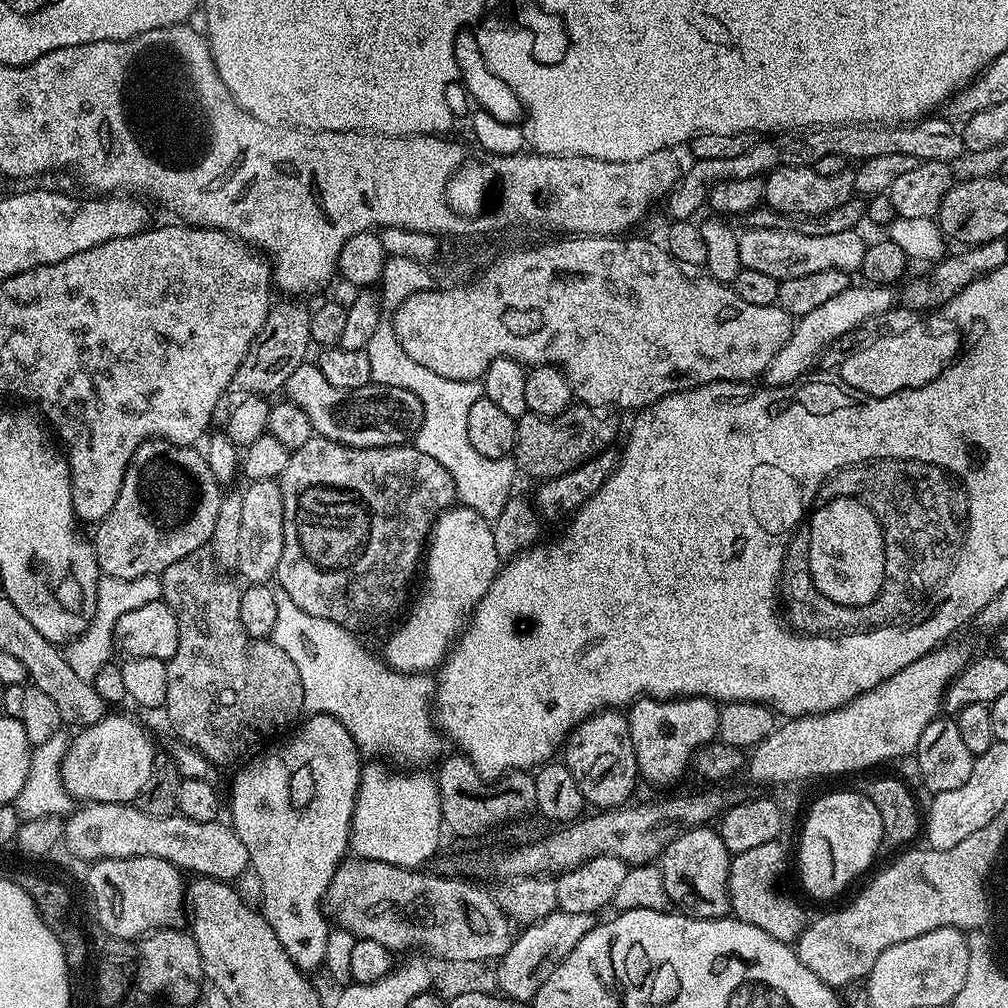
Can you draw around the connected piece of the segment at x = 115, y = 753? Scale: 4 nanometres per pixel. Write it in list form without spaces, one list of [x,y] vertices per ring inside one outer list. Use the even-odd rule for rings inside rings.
[[[109,714],[94,726],[79,729],[71,737],[64,761],[60,767],[62,782],[66,790],[76,802],[94,804],[131,804],[139,801],[140,792],[146,786],[146,778],[150,778],[150,770],[154,766],[154,758],[158,748],[152,745],[148,732],[132,716],[115,716]]]

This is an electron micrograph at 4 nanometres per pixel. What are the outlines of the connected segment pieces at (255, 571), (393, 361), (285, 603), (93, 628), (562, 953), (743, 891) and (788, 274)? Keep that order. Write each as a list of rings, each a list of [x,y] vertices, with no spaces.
[[[254,480],[247,487],[243,489],[242,527],[235,571],[241,572],[248,584],[268,584],[276,575],[284,545],[282,490],[275,480]]]
[[[381,322],[378,330],[374,330],[374,338],[370,338],[366,351],[370,358],[373,384],[405,388],[422,402],[424,417],[420,429],[416,431],[414,447],[446,469],[456,487],[457,501],[463,507],[482,514],[482,518],[489,522],[495,521],[513,495],[512,487],[516,484],[518,469],[512,456],[482,458],[482,454],[470,446],[466,418],[470,414],[470,406],[474,406],[474,402],[478,402],[478,398],[484,395],[483,383],[480,380],[442,378],[442,374],[434,374],[434,370],[426,370],[426,366],[418,366],[418,362],[414,362],[414,358],[402,350],[388,322]]]
[[[277,587],[274,602],[278,602],[278,622],[274,622],[270,639],[287,654],[294,666],[298,666],[298,675],[302,677],[304,706],[309,713],[338,718],[338,722],[342,722],[342,726],[350,730],[350,738],[354,738],[356,747],[368,758],[393,756],[396,760],[409,760],[412,763],[409,765],[412,766],[424,766],[427,765],[424,764],[427,760],[435,761],[441,755],[442,736],[434,727],[434,720],[430,715],[434,704],[434,684],[427,675],[397,672],[395,668],[389,668],[379,655],[371,656],[352,637],[355,635],[349,629],[326,618],[314,618],[294,606],[286,590]]]
[[[101,575],[96,584],[96,605],[90,626],[63,649],[66,662],[70,662],[74,674],[78,674],[78,678],[91,682],[98,674],[98,670],[102,670],[102,666],[106,666],[113,659],[112,635],[118,618],[122,618],[122,614],[130,614],[130,610],[138,610],[138,606],[146,606],[146,602],[154,602],[161,597],[162,586],[159,575],[142,578],[110,578]]]
[[[557,910],[521,927],[506,954],[495,965],[496,984],[500,987],[497,989],[509,1000],[532,1001],[553,968],[568,957],[570,950],[574,950],[574,946],[578,946],[578,942],[582,942],[582,938],[586,938],[597,923],[597,917],[593,914],[570,914]]]
[[[779,839],[771,840],[762,846],[754,846],[751,850],[742,850],[731,857],[728,866],[728,902],[730,912],[735,919],[746,922],[750,926],[758,926],[770,938],[778,938],[778,942],[795,945],[796,940],[810,923],[810,916],[796,900],[791,900],[780,885],[780,875],[784,872],[784,848]]]
[[[787,227],[749,228],[736,237],[741,268],[770,274],[775,280],[802,278],[802,274],[818,274],[818,270],[842,270],[855,273],[862,262],[866,240],[853,230],[842,234],[802,234],[798,230],[787,232]]]

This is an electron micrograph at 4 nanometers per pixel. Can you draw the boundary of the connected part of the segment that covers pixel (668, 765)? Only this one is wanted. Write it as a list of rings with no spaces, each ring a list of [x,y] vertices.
[[[642,696],[632,701],[627,709],[628,725],[630,726],[630,742],[634,742],[636,755],[636,770],[641,781],[649,780],[656,784],[661,780],[664,784],[672,784],[676,776],[689,771],[692,755],[702,746],[719,737],[718,718],[720,708],[717,701],[709,700],[707,696],[686,696],[683,698],[653,698]]]

